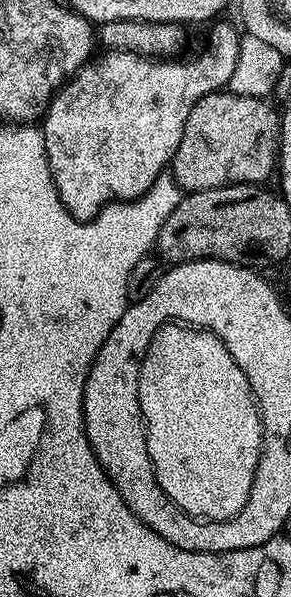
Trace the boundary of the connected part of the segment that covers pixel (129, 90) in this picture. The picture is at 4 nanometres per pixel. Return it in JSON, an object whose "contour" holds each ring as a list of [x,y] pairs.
{"contour":[[[216,20],[210,26],[207,46],[200,57],[192,59],[191,65],[180,59],[156,59],[136,53],[107,51],[102,54],[104,57],[92,56],[49,102],[41,118],[45,151],[61,203],[65,203],[77,220],[92,221],[106,205],[115,201],[132,201],[148,193],[155,180],[164,176],[175,156],[189,111],[193,111],[205,94],[218,93],[230,86],[231,73],[237,67],[241,33],[234,24],[231,26],[223,20]]]}

